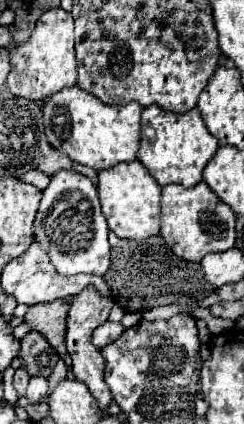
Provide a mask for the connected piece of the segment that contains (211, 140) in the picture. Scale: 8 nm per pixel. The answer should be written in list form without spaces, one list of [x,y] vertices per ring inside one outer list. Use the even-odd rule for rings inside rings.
[[[158,106],[144,108],[138,160],[148,168],[148,172],[160,186],[168,184],[180,184],[184,188],[196,186],[198,182],[202,182],[202,170],[208,164],[208,160],[216,154],[216,150],[218,140],[208,132],[198,108],[186,114],[170,114],[166,110],[158,110]]]

